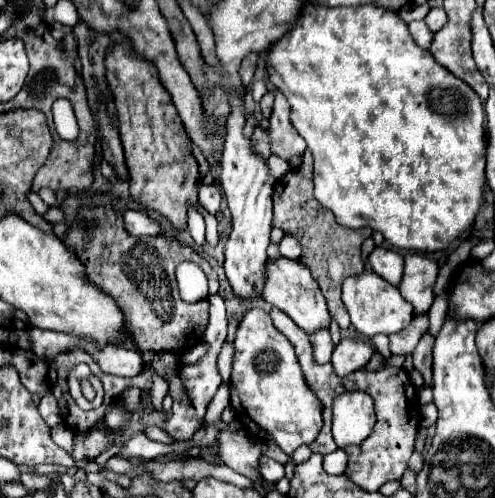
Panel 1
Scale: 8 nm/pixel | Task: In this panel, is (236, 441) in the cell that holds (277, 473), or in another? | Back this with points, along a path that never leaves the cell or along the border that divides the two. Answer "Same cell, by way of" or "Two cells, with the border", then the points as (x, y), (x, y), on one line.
Two cells, with the border (262, 455), (258, 471), (261, 473), (262, 479), (266, 480), (266, 484)

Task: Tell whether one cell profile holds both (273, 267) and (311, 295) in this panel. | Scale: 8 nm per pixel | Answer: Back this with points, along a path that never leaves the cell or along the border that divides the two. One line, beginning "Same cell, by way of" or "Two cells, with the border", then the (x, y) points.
Same cell, by way of (287, 285)

